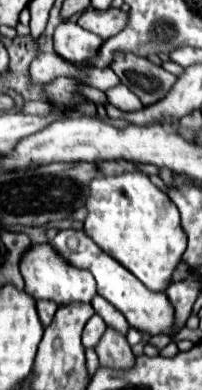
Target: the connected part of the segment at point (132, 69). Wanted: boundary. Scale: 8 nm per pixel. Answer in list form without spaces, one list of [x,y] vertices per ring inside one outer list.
[[[115,54],[111,70],[133,94],[141,98],[143,106],[161,100],[167,90],[171,90],[171,86],[177,82],[177,76],[135,54]]]

